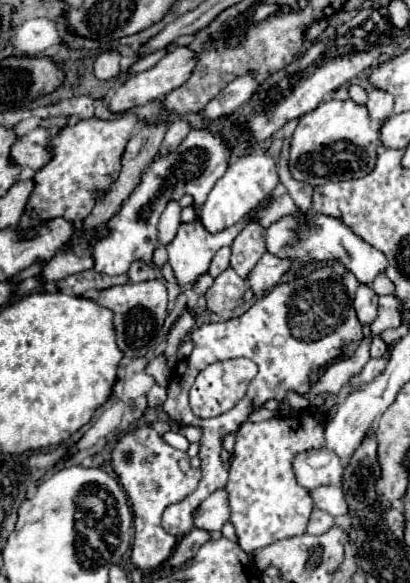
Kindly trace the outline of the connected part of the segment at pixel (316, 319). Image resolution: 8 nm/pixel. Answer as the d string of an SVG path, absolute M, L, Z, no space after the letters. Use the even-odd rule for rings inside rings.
M338 261L330 263L328 267L314 269L310 275L296 279L292 283L276 285L270 293L266 293L262 299L258 299L244 315L228 319L224 323L204 323L196 327L190 333L190 339L194 343L194 351L190 357L178 361L178 365L172 371L170 383L168 383L168 399L164 401L164 413L172 421L180 421L182 425L198 425L204 429L200 439L200 459L202 459L202 481L194 495L186 497L184 501L166 507L162 515L162 527L182 537L192 529L192 517L196 507L216 489L226 485L228 469L222 463L222 439L226 433L236 431L248 415L262 407L270 397L276 401L282 401L286 397L286 391L306 393L310 389L310 373L318 371L322 365L326 365L332 359L338 359L342 355L342 347L348 341L360 341L362 327L356 317L352 295L358 289L358 279L350 275ZM232 357L248 357L258 365L258 375L250 381L250 389L246 391L244 399L234 405L234 409L214 417L214 419L198 419L190 411L188 403L188 391L196 379L196 375L210 363L216 363L220 359L232 359Z

